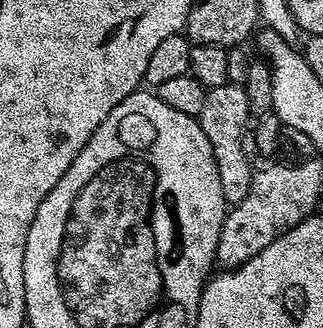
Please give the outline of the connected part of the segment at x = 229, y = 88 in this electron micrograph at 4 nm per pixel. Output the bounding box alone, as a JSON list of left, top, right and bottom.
[197,83,253,206]

